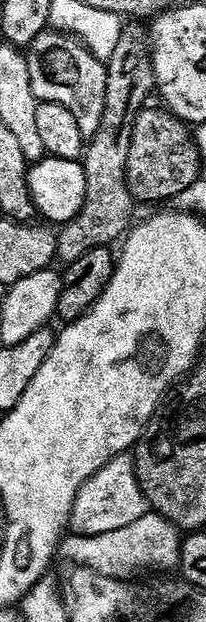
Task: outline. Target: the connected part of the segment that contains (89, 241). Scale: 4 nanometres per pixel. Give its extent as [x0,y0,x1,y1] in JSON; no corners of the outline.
[57,27,156,265]

